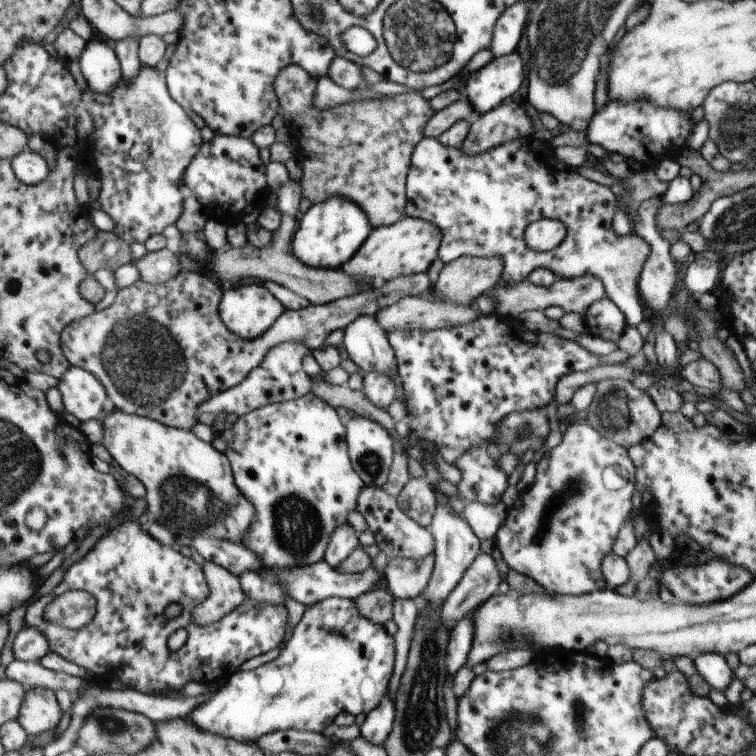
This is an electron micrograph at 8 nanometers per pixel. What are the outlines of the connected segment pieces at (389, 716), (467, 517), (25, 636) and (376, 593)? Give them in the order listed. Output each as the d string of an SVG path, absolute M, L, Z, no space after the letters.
M385 695L378 707L365 715L365 720L358 727L359 735L371 744L382 746L391 732L394 715L394 700Z
M467 502L461 508L463 520L477 539L494 541L495 532L505 521L507 507L504 504L481 504Z
M24 625L13 639L14 658L23 662L39 662L50 652L46 633L37 626Z
M377 588L377 590L369 590L361 594L353 600L353 604L360 616L373 624L383 625L387 620L392 620L394 600L387 590Z

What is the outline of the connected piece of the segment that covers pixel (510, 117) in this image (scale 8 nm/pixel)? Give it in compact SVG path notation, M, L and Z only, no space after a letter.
M513 100L499 104L498 108L493 108L490 112L475 115L468 125L467 135L459 144L459 150L467 156L483 154L491 148L533 132L525 110Z

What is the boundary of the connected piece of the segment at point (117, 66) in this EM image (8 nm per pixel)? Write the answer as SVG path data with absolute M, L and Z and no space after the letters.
M96 35L88 42L79 60L80 68L89 90L109 94L122 81L122 65L112 42L104 35Z

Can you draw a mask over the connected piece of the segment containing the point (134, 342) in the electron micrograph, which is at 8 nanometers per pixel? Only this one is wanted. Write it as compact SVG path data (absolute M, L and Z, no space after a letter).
M183 269L167 283L149 284L139 279L121 288L110 308L72 323L62 333L61 346L73 367L86 369L102 382L114 407L191 431L199 408L221 392L242 384L277 344L301 342L315 351L335 330L343 331L359 316L374 315L404 297L422 297L428 289L426 271L399 276L330 304L287 310L265 336L243 340L229 332L219 316L224 286Z

